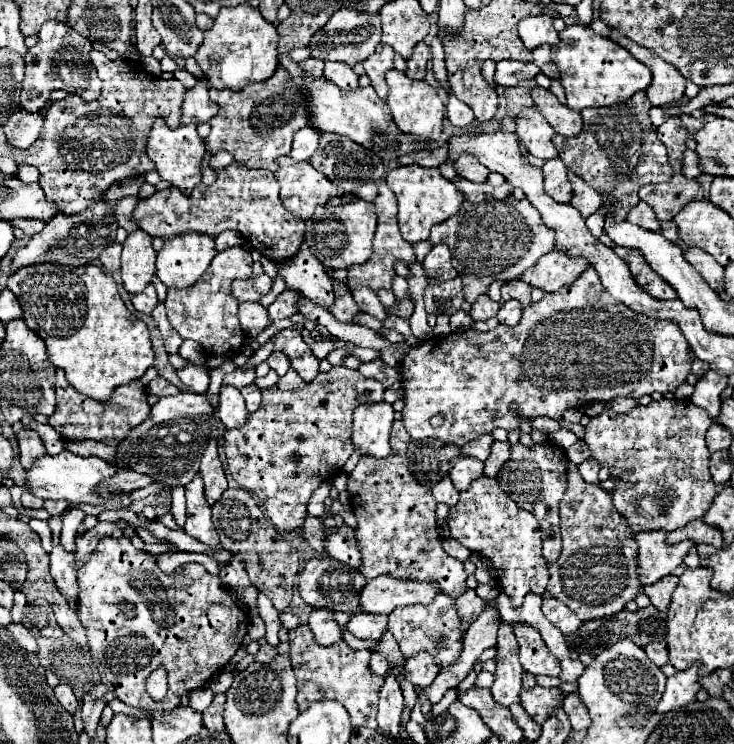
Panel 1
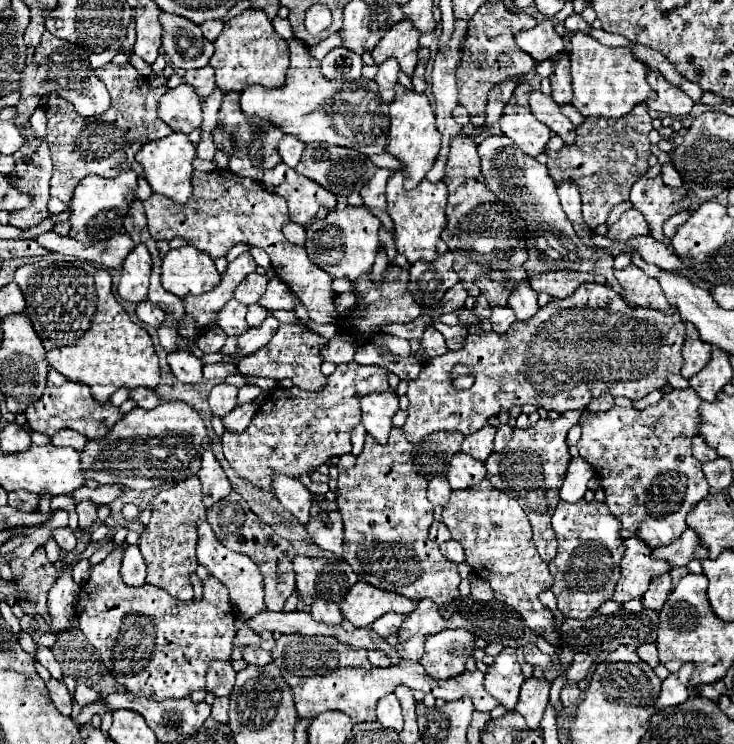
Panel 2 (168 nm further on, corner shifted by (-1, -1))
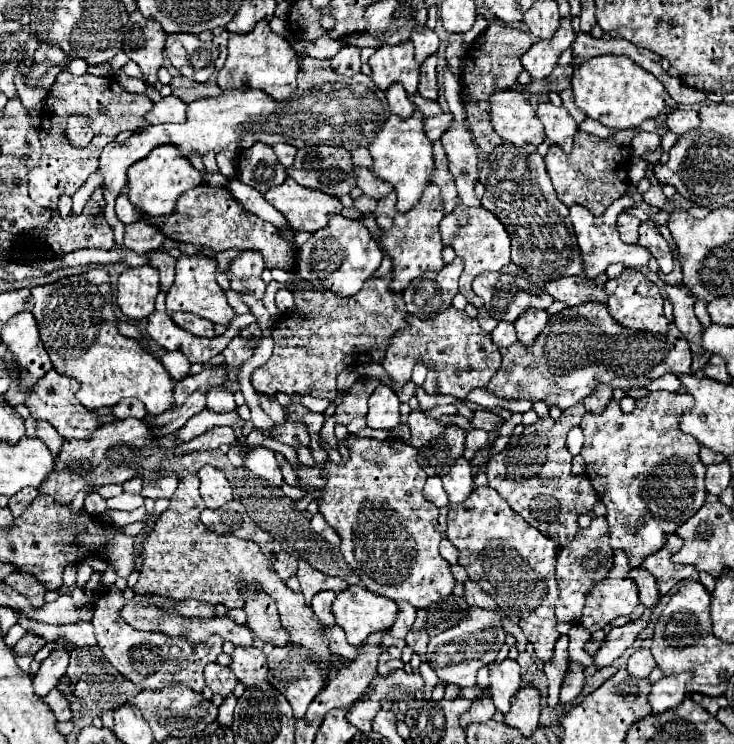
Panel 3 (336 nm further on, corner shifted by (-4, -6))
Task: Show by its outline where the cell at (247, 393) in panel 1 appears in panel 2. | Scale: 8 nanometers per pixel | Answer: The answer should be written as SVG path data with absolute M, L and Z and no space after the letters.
M248 402L248 404L240 404L236 406L236 410L232 410L232 414L228 414L228 418L222 418L226 430L232 432L244 432L252 420L252 416L256 414L256 404Z

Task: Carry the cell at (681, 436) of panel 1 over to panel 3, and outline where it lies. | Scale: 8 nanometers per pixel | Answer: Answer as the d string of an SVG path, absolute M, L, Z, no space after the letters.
M653 391L653 393L649 393L649 395L641 397L641 399L637 399L637 401L635 401L635 409L633 409L631 413L623 413L621 407L619 407L619 403L617 403L617 401L611 401L611 403L603 409L603 413L599 413L599 415L595 415L595 413L585 413L585 417L581 419L581 429L583 429L583 433L585 433L585 445L583 445L583 449L581 449L581 457L585 459L585 473L587 473L587 477L591 479L593 489L597 491L597 497L599 497L599 499L605 503L605 507L607 507L607 523L609 523L609 533L611 533L611 547L625 551L625 555L627 555L631 567L639 567L641 561L643 561L647 555L651 555L651 551L659 551L659 547L663 547L667 535L669 535L669 533L675 533L675 529L677 529L681 523L685 523L691 515L695 515L695 513L701 509L701 505L705 503L705 497L707 497L705 483L703 483L703 481L705 481L705 465L703 465L701 459L699 459L699 447L701 447L699 441L697 441L695 437L691 437L691 435L679 431L679 419L681 419L679 413L665 413L665 415L661 415L661 409L675 409L675 407L681 407L681 409L691 407L691 397L689 397L687 393L681 395L681 393L669 393L669 391Z

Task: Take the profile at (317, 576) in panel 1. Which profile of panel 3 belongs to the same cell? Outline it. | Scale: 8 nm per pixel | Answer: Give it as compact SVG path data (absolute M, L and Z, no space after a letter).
M299 561L299 569L297 569L297 579L301 583L301 593L305 595L307 603L311 603L313 595L325 589L331 589L335 593L347 589L347 583L343 583L343 579L335 579L329 575L323 575L321 571L313 569L309 563Z

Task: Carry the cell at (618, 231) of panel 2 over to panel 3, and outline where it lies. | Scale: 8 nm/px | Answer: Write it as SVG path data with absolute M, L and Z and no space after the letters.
M621 213L617 217L617 231L621 235L621 241L627 243L627 245L635 245L637 239L639 239L639 219L633 217L633 215L627 215L627 213Z

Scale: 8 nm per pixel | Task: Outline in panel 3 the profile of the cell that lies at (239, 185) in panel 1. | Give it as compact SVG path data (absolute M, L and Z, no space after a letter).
M202 184L197 188L182 194L177 200L176 209L168 216L149 217L142 215L142 219L159 227L170 239L179 243L191 243L197 247L209 247L215 253L227 249L255 249L263 255L267 269L295 269L295 245L281 239L275 225L251 215L239 201L233 199L227 187L211 189Z

